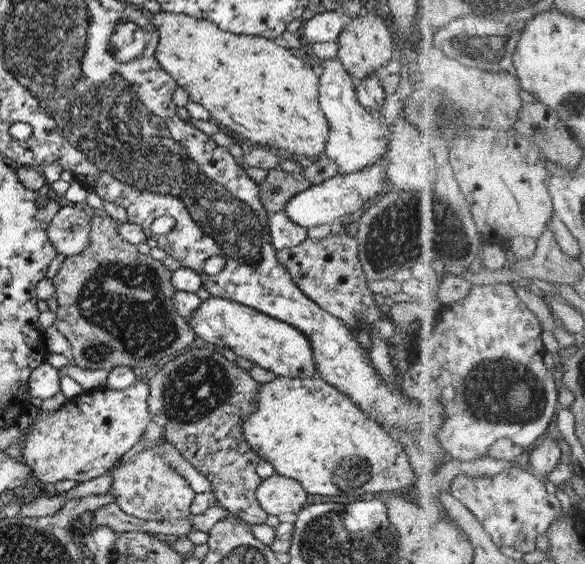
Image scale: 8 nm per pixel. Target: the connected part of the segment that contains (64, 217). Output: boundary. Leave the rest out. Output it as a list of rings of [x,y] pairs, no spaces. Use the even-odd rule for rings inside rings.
[[[60,205],[46,228],[56,255],[70,257],[88,246],[91,218],[92,214],[83,206]]]

